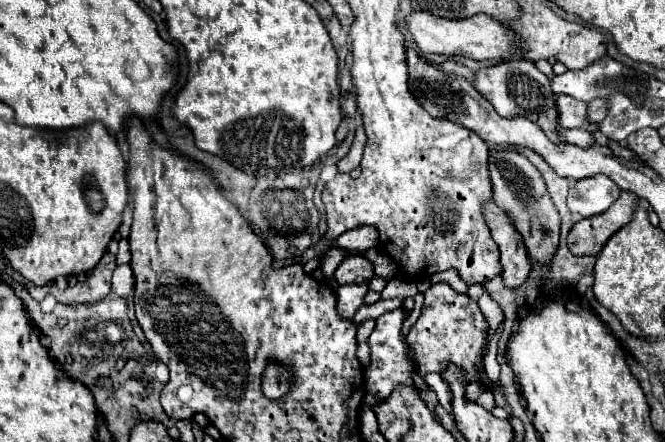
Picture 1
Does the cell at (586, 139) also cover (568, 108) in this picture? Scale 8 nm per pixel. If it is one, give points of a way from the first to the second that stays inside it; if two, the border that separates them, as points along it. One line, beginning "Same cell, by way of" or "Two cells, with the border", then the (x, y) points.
Two cells, with the border (560, 128), (574, 129), (575, 127), (578, 127), (581, 129), (585, 129), (585, 131), (590, 132), (590, 134), (593, 134)

